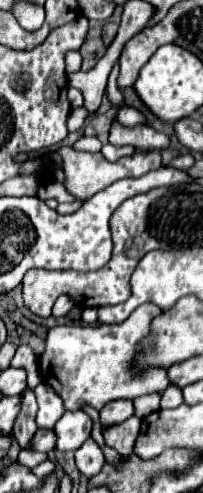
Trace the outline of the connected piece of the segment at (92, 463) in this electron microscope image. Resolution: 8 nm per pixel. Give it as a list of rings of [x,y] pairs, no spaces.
[[[89,437],[77,451],[75,451],[75,463],[77,469],[85,475],[85,477],[93,477],[101,471],[101,467],[105,465],[105,457],[99,449],[99,445]]]

